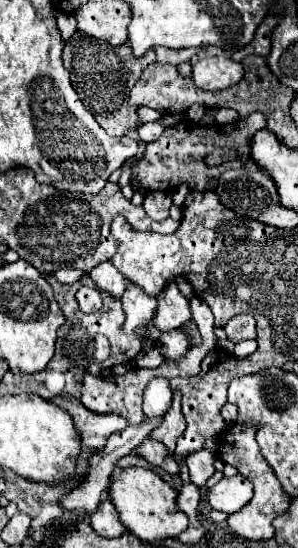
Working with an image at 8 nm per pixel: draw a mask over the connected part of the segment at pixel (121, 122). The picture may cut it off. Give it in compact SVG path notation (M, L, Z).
M76 32L72 40L64 44L62 60L64 66L70 70L72 86L78 92L82 104L86 104L86 108L96 118L96 122L106 130L106 134L124 136L128 130L138 130L142 126L136 108L128 104L128 92L140 78L142 70L156 60L154 50L146 52L142 60L134 60L134 56L130 56L128 44L114 48L102 40L94 40L82 32Z

